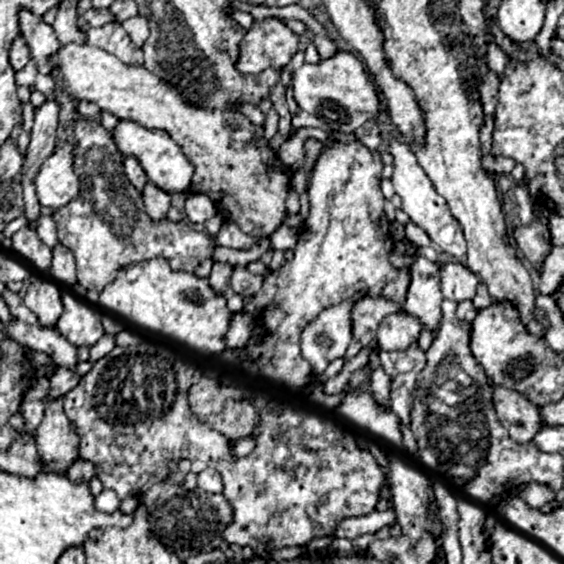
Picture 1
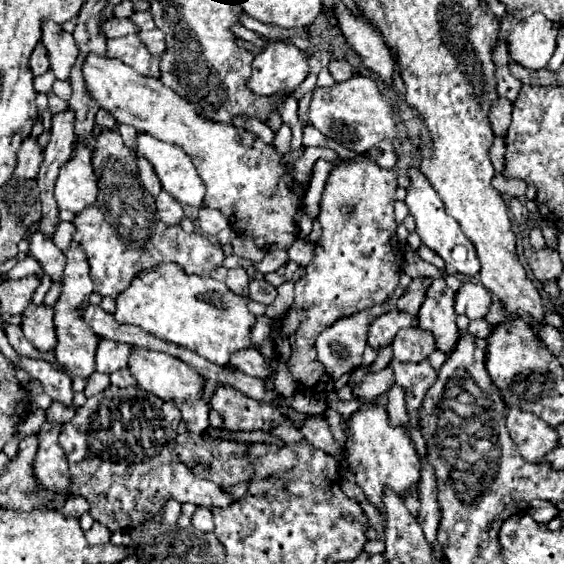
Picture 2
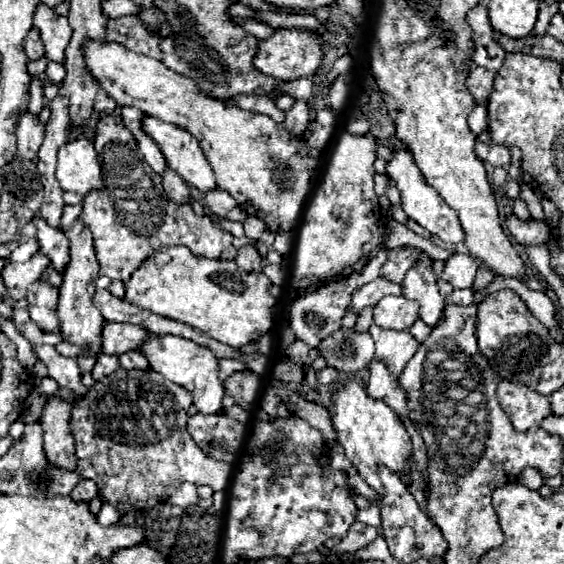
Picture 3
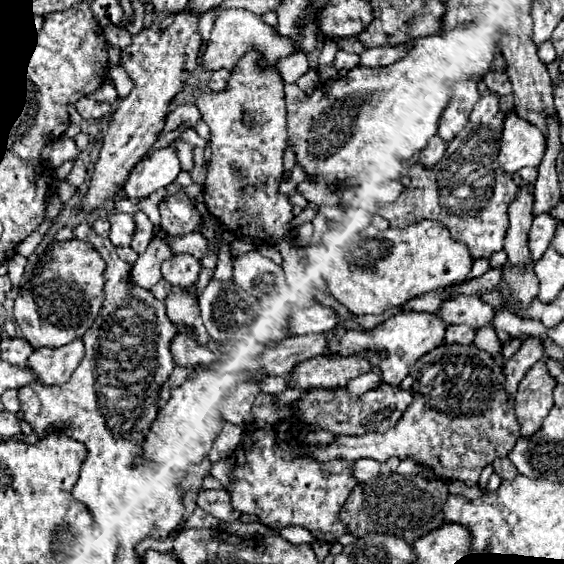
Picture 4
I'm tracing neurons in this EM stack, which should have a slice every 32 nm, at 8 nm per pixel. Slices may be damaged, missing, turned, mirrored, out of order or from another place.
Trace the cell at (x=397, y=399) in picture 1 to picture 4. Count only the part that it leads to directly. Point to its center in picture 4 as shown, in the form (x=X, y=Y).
(x=181, y=307)

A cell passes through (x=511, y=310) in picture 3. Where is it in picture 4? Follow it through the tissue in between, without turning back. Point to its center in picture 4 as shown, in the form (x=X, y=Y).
(x=64, y=297)

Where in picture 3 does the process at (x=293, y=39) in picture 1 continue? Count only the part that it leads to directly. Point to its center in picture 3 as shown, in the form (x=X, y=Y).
(x=293, y=54)

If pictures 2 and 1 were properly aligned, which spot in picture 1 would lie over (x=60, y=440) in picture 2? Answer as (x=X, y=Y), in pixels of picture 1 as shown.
(x=65, y=408)

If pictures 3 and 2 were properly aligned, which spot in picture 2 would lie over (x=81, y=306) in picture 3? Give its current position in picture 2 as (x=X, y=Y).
(x=75, y=323)

